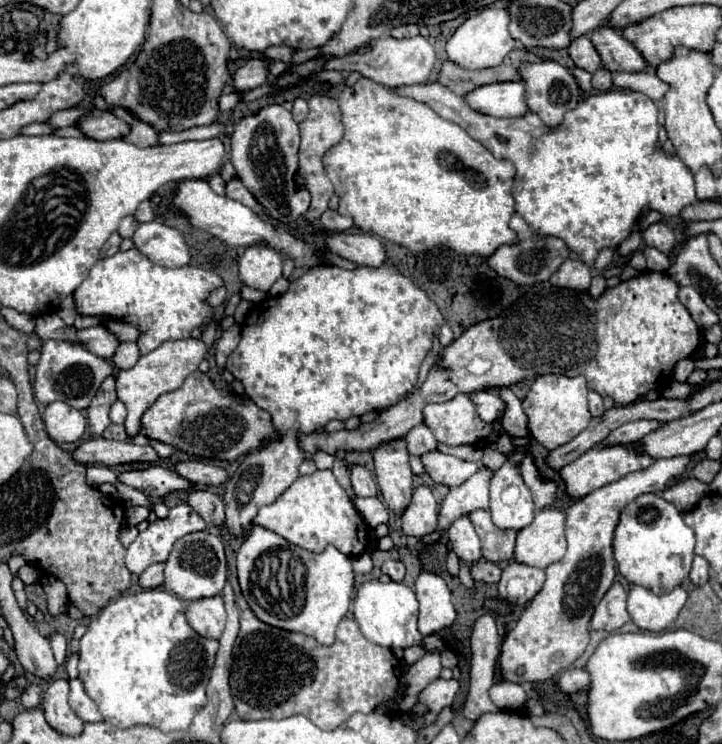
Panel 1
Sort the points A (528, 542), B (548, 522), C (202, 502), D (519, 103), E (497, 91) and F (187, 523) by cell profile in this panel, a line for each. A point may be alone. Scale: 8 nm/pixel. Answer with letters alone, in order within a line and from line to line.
A B
C
D E
F

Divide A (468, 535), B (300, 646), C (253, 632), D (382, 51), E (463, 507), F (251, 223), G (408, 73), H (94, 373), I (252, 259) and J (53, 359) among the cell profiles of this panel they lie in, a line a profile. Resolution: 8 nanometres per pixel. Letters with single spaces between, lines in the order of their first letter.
A
B C
D G
E
F
H J
I

